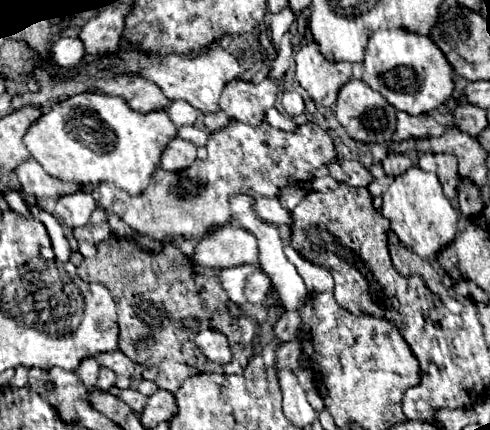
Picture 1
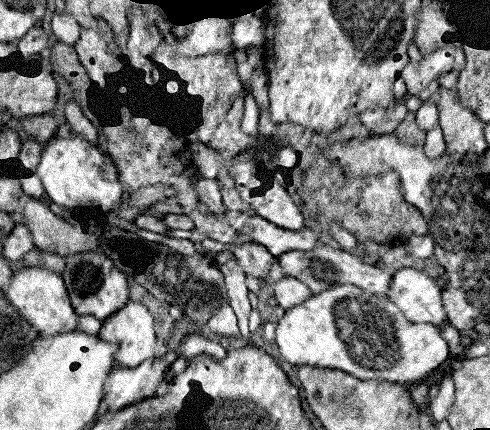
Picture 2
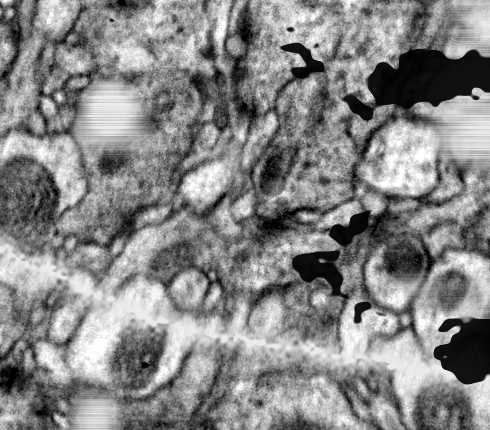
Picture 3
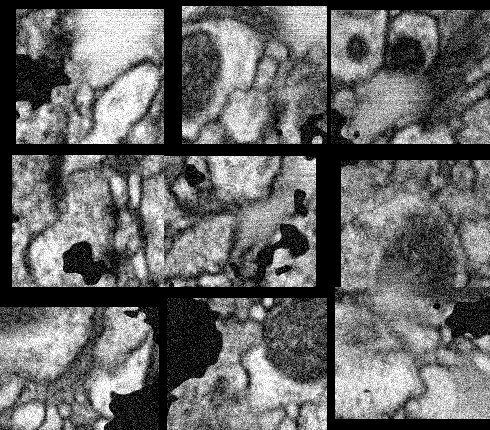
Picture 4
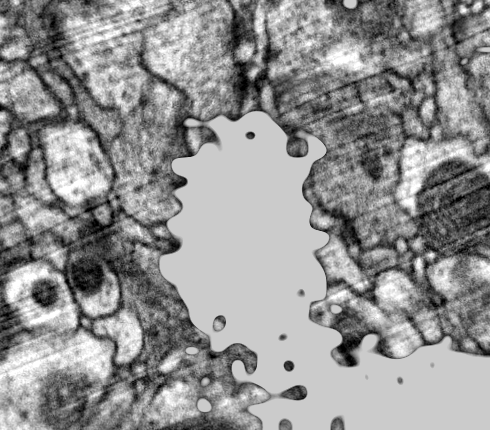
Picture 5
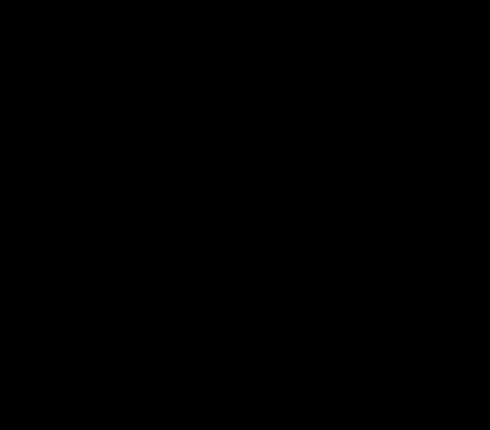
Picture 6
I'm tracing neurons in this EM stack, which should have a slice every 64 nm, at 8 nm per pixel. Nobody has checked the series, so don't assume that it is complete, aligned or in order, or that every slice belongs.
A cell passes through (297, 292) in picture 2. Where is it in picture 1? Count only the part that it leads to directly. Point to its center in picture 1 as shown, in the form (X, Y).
(178, 154)

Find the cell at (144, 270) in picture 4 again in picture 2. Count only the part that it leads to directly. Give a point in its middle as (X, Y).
(247, 33)

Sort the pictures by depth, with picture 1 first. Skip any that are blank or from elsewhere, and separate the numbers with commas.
1, 3, 5, 4, 2

